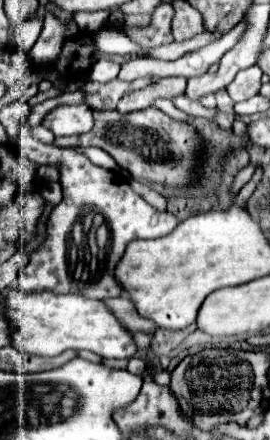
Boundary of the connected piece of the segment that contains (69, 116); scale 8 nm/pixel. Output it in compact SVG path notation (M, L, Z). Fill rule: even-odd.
M58 105L44 119L42 125L54 133L54 137L64 135L82 135L88 133L94 125L92 109L82 105Z

